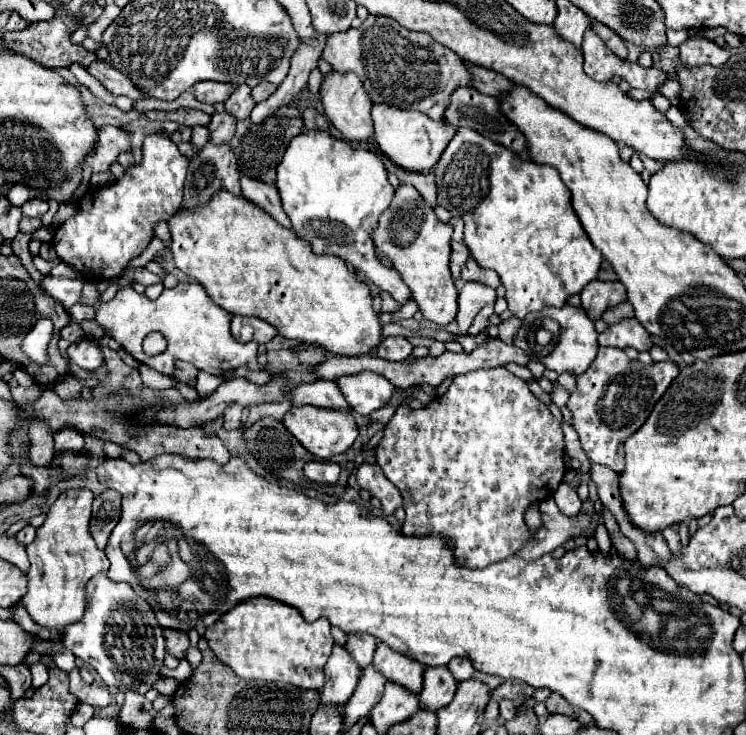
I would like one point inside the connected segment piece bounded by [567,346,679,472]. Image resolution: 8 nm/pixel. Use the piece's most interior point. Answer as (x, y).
(614, 397)

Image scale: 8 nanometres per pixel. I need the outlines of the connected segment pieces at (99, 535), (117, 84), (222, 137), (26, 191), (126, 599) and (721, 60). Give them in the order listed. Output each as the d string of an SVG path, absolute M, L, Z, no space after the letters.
M101 490L93 502L91 516L91 536L101 550L105 550L113 528L121 518L121 496L115 490Z
M97 60L93 62L91 66L87 66L87 72L91 76L95 76L113 96L127 96L131 100L141 100L143 98L143 92L139 92L131 80L127 80L127 76L123 76L119 70L115 70L113 66L109 66L107 62L103 60Z
M215 112L211 116L211 122L207 124L209 128L209 142L215 146L227 146L231 138L235 136L235 118L227 112Z
M21 184L13 186L13 188L7 192L7 200L9 200L11 204L15 204L17 208L19 208L25 200L35 198L35 196L45 196L45 194L43 194L43 192L31 192L31 188L23 188Z
M95 576L87 584L87 612L79 624L65 628L63 640L77 658L93 666L105 686L135 688L139 684L153 686L161 678L165 658L165 638L151 606L141 600L127 582L113 582L107 576Z
M689 38L685 44L679 46L681 50L681 62L687 66L723 66L729 58L729 52L725 48L719 48L715 42L707 38Z

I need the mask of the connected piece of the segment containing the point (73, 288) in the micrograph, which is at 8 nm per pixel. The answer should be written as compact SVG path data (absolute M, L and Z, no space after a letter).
M45 274L41 280L41 288L51 294L59 304L63 304L67 310L79 302L83 280L69 280L69 278L55 278L51 274Z

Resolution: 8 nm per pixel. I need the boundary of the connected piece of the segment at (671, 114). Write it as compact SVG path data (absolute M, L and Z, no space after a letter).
M671 106L664 114L674 126L679 128L690 127L680 106Z

